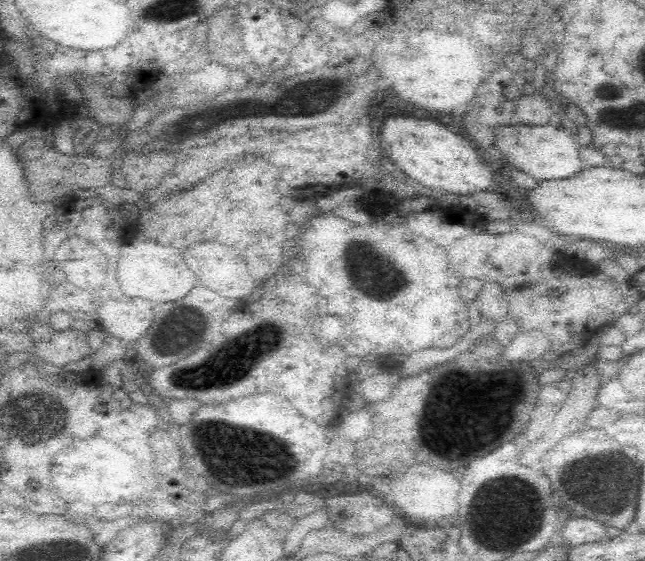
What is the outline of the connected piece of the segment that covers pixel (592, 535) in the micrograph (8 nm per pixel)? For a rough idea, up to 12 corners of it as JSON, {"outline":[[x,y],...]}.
{"outline":[[589,518],[566,520],[559,538],[568,545],[596,543],[611,532]]}

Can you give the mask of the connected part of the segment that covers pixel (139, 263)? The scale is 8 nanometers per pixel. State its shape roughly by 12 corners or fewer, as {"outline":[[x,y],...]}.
{"outline":[[134,238],[120,252],[124,296],[172,302],[194,274],[178,250]]}

